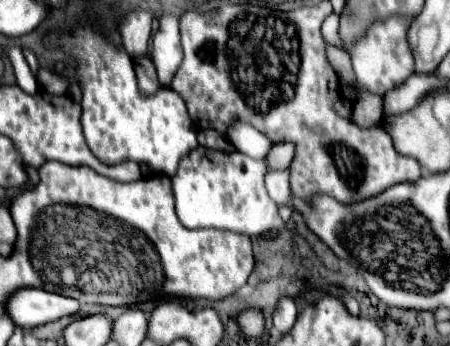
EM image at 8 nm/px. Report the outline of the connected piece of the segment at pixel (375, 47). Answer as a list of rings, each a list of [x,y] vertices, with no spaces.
[[[389,16],[387,20],[375,20],[371,28],[359,38],[359,44],[351,48],[349,56],[353,62],[353,70],[357,76],[357,84],[371,94],[387,94],[401,86],[409,76],[415,74],[415,60],[407,42],[407,30],[411,26],[411,18]]]

